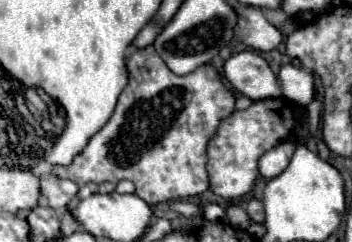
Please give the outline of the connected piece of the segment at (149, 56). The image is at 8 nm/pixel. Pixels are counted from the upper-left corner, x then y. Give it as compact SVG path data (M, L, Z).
M130 45L126 65L130 81L120 93L108 123L92 135L84 151L68 167L56 165L52 173L60 179L72 179L78 185L130 179L136 185L136 195L148 205L204 193L210 185L206 173L206 145L210 135L204 127L204 111L212 99L214 103L234 103L234 95L224 87L212 65L202 65L178 77L156 55L152 45L144 49Z

